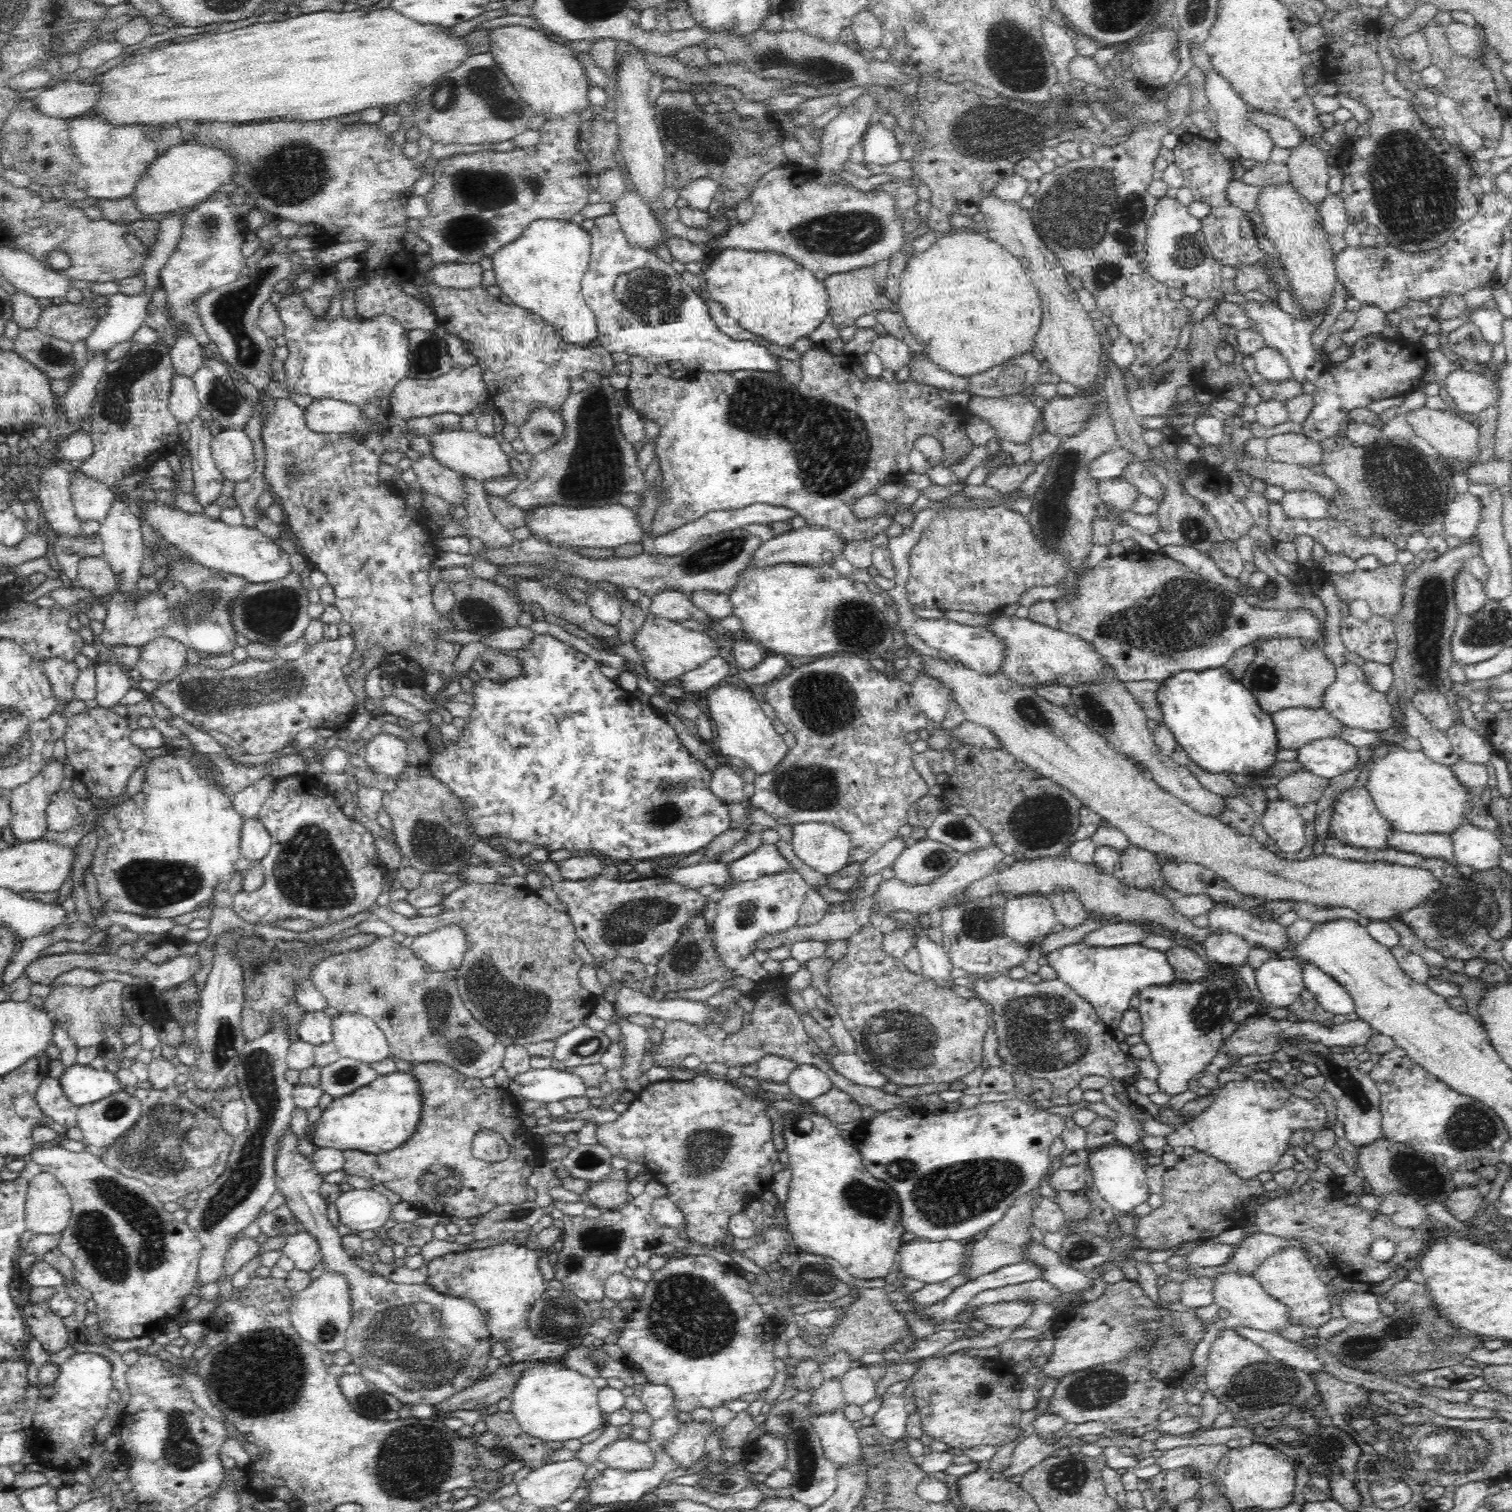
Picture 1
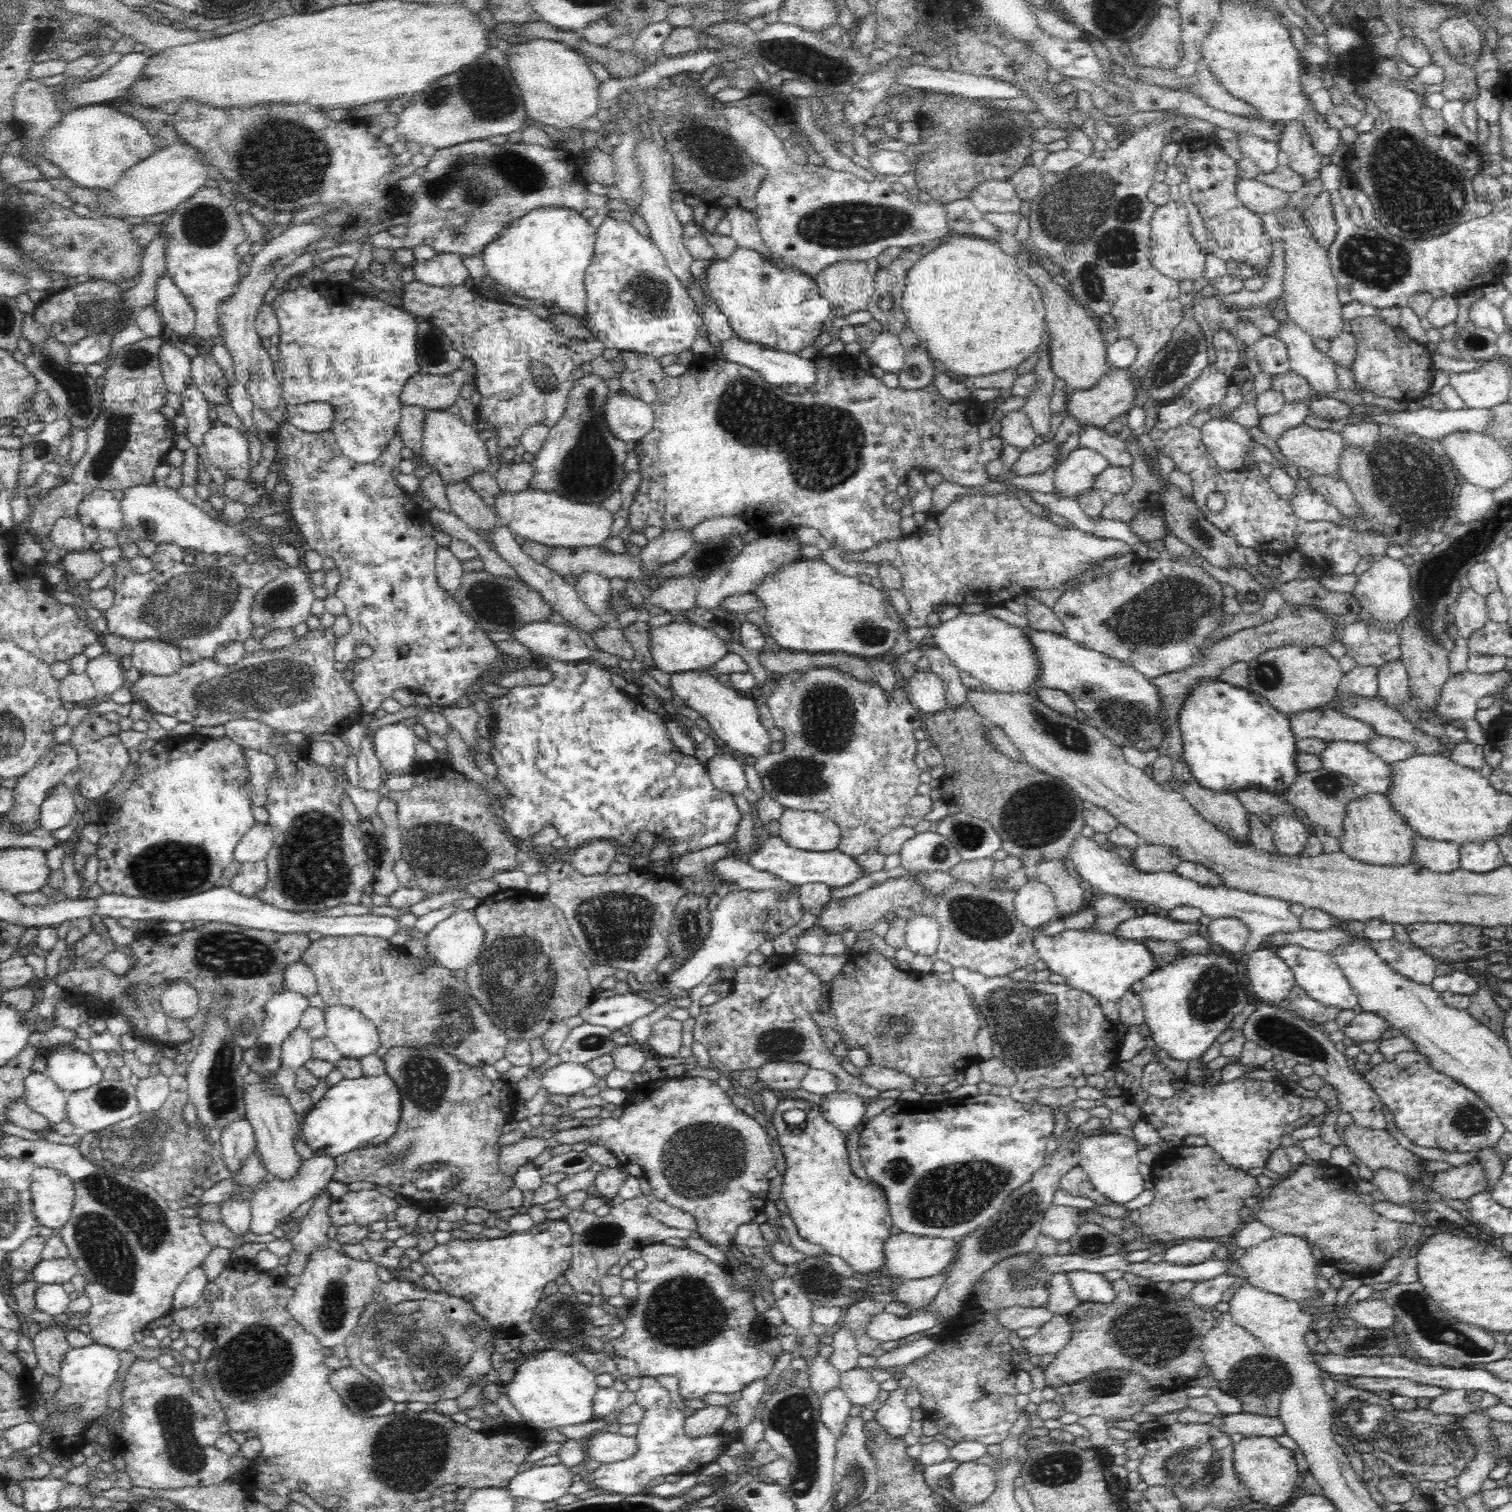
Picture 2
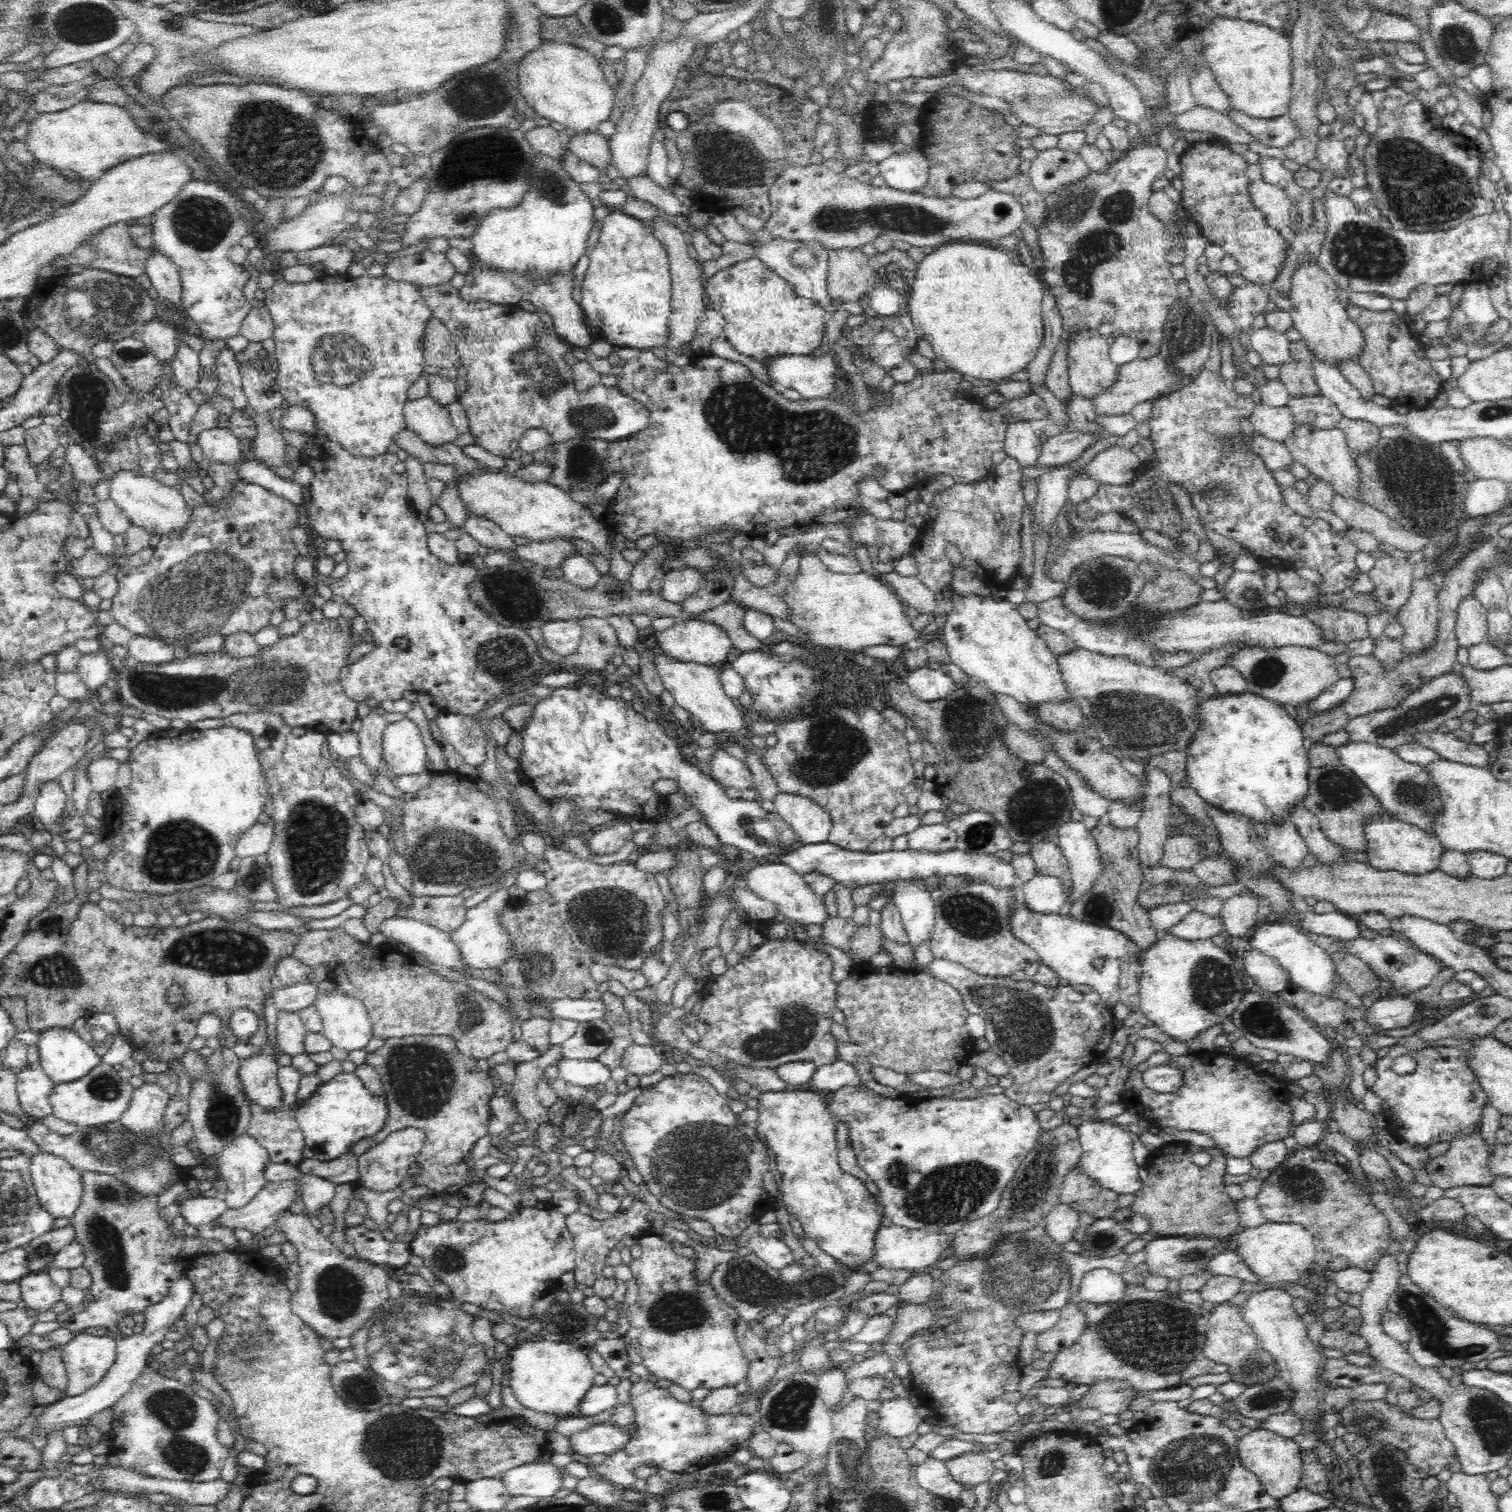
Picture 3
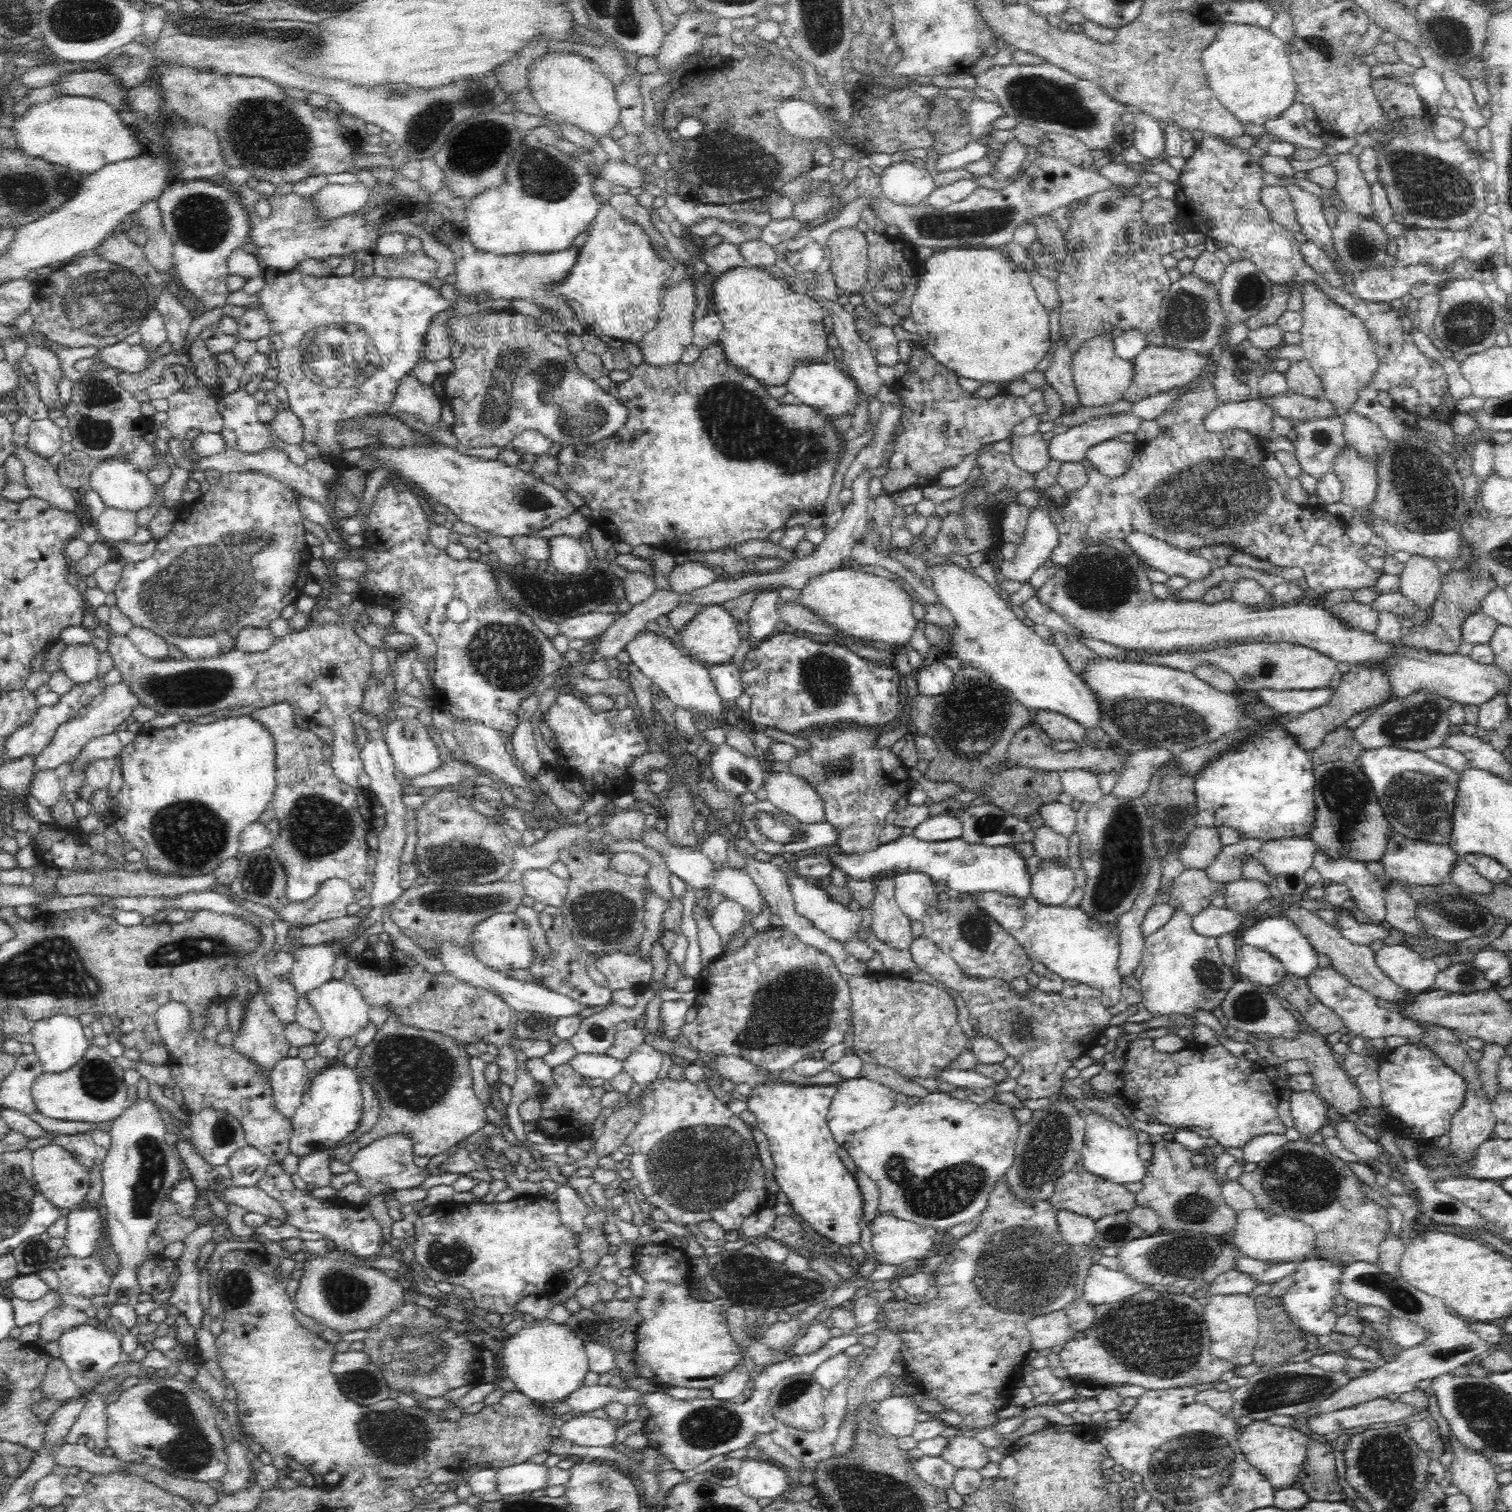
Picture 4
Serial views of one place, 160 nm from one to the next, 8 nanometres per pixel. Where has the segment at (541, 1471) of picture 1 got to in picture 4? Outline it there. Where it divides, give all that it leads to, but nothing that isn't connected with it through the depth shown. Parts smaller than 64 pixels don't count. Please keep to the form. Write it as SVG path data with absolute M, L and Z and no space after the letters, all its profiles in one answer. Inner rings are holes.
M530 1461L514 1463L497 1472L498 1492L503 1496L537 1494L548 1488L550 1468Z

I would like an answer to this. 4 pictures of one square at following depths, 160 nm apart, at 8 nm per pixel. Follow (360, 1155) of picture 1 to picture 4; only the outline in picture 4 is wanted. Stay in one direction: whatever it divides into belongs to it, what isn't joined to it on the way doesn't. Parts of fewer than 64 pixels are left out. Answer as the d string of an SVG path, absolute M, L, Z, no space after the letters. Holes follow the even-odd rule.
M388 1016L387 1020L378 1027L375 1037L362 1050L357 1064L357 1071L366 1076L378 1092L381 1112L377 1124L366 1134L362 1134L352 1144L334 1150L329 1158L329 1169L332 1174L342 1174L350 1169L350 1162L358 1150L368 1147L372 1142L388 1136L388 1134L409 1134L415 1141L415 1156L434 1158L448 1151L452 1146L462 1145L463 1140L482 1130L490 1122L487 1120L485 1106L476 1097L468 1062L469 1055L465 1045L458 1044L445 1034L420 1030L411 1026L398 1024L396 1016Z

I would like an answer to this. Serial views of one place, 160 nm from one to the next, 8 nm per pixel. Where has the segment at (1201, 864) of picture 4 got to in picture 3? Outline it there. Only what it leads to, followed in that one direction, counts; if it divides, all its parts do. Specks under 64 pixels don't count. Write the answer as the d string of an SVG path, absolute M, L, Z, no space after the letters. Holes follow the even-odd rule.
M1186 836L1168 837L1163 844L1158 867L1191 871L1202 859L1197 851L1197 841Z

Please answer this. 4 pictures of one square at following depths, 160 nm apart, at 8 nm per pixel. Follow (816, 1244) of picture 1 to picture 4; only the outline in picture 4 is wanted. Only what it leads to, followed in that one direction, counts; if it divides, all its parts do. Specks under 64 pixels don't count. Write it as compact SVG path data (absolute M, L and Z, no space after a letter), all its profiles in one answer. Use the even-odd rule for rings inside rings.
M774 1082L768 1084L767 1086L762 1086L754 1088L748 1096L747 1110L750 1111L756 1117L757 1129L761 1130L768 1139L768 1144L770 1145L770 1152L772 1153L772 1159L774 1159L774 1164L776 1166L774 1176L776 1176L776 1182L780 1186L780 1190L788 1196L788 1205L793 1211L793 1214L797 1219L799 1219L811 1232L815 1235L820 1236L824 1239L830 1246L838 1250L844 1250L844 1248L850 1248L854 1244L860 1244L860 1238L862 1238L862 1226L865 1220L865 1203L864 1195L860 1191L858 1186L858 1181L856 1177L844 1166L844 1163L838 1155L838 1144L835 1142L833 1133L829 1128L829 1123L827 1120L829 1109L834 1098L836 1091L836 1086L790 1086L784 1083Z

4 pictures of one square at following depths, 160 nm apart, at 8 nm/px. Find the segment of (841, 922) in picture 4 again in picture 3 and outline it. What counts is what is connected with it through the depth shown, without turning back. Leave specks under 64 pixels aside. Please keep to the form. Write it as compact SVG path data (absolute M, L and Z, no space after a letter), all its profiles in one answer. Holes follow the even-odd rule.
M757 860L756 863L748 867L742 877L746 879L746 886L748 886L750 892L754 892L756 896L760 896L768 902L774 902L778 912L792 921L822 926L828 918L823 897L810 890L800 875L792 873L783 864L771 860Z

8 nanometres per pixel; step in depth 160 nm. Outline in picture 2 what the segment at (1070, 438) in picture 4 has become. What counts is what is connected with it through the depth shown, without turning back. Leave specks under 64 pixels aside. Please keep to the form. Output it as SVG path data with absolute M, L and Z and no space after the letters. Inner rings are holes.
M1051 442L1034 445L1027 451L1021 451L1018 460L1009 468L1014 476L1032 476L1042 474L1053 461L1055 453Z

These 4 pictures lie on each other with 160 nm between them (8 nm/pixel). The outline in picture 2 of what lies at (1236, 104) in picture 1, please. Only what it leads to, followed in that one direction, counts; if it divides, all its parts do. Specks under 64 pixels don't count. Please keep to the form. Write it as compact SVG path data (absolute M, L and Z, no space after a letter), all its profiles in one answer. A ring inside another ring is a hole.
M1240 133L1237 146L1240 147L1243 158L1254 161L1260 172L1274 172L1278 166L1277 156L1280 144L1265 140L1254 134Z

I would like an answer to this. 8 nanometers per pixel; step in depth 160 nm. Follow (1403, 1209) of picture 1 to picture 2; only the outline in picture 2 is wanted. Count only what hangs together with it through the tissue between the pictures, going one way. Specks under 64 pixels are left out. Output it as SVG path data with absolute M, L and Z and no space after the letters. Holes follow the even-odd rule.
M1382 1169L1374 1173L1370 1181L1382 1192L1386 1202L1400 1208L1417 1207L1413 1203L1414 1196L1412 1196L1410 1181L1406 1180L1405 1176Z

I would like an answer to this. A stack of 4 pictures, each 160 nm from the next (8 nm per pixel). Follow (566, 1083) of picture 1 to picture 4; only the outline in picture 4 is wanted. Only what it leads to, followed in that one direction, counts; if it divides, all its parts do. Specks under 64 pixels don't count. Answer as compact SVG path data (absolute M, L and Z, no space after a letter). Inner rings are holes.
M576 1054L569 1060L570 1067L582 1079L601 1078L611 1082L612 1078L623 1071L623 1062L604 1055Z

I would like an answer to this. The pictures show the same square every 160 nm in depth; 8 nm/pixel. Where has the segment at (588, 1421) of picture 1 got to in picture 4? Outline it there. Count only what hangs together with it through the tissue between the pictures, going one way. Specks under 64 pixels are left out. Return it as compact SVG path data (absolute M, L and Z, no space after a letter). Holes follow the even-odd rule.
M547 1317L536 1320L502 1341L501 1357L504 1361L506 1376L516 1384L516 1391L529 1398L533 1403L562 1402L578 1388L584 1386L588 1374L588 1360L584 1341L564 1324L557 1324Z

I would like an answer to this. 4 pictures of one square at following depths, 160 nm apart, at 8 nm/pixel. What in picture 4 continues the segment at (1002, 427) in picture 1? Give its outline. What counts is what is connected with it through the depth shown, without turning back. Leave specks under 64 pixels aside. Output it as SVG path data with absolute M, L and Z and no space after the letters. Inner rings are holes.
M1041 432L1026 436L1009 436L1011 457L1022 470L1032 474L1046 468L1051 460L1049 442L1044 440Z

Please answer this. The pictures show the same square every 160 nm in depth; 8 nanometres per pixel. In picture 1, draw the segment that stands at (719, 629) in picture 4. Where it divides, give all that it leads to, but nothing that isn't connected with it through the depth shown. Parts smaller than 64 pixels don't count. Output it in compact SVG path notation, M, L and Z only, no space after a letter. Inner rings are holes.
M648 614L645 622L634 632L631 642L642 658L642 668L647 676L668 682L674 680L694 668L700 667L706 660L719 656L719 646L709 636L702 632L684 628L682 624L665 620Z

